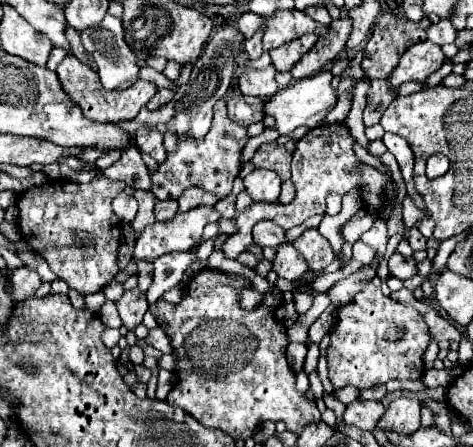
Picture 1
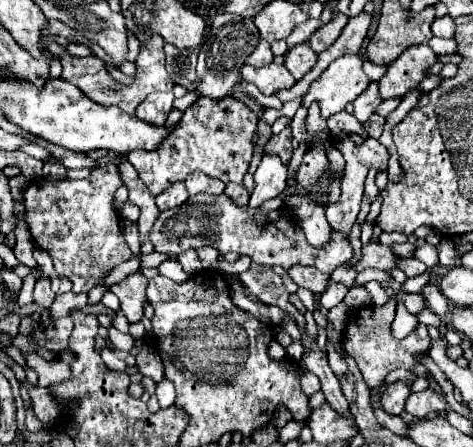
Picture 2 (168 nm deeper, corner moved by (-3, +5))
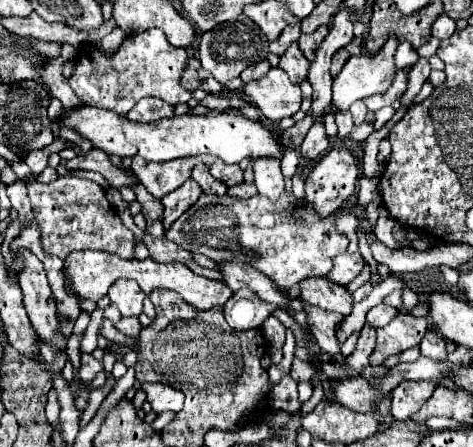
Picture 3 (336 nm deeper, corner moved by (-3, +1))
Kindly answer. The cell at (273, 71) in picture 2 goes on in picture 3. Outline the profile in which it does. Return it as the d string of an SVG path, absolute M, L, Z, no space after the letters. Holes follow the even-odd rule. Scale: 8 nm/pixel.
M280 67L270 69L258 81L246 83L244 93L250 97L250 103L256 105L270 121L280 121L294 115L302 101L300 85L292 83Z

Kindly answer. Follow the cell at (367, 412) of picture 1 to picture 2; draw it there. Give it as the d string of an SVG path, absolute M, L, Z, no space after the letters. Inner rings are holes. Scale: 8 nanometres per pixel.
M396 381L394 385L390 385L384 391L384 411L392 413L392 415L402 415L404 403L410 393L412 393L410 383L406 383L406 381Z

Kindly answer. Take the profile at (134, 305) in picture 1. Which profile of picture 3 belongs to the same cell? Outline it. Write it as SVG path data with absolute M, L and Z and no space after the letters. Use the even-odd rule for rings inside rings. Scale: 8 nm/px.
M116 281L116 285L110 287L108 297L124 317L138 317L142 313L142 301L146 295L136 281Z

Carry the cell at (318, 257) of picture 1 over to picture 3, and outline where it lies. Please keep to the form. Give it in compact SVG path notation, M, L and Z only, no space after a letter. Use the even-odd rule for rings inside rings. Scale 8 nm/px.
M332 149L306 177L304 201L316 209L318 217L328 217L354 193L356 179L358 165L352 153L348 149Z

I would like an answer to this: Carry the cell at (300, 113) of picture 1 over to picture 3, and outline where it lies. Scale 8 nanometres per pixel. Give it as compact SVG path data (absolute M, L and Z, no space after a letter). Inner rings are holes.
M392 35L386 45L376 53L376 55L352 55L346 65L342 67L342 71L334 77L334 97L332 97L332 107L336 111L348 111L348 107L358 101L358 99L366 99L374 93L384 93L390 87L390 81L394 77L394 51L398 47L396 37Z

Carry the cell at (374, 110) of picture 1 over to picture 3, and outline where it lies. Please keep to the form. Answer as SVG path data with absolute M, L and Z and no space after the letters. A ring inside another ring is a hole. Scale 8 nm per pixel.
M356 101L356 103L350 107L350 113L352 113L352 117L354 117L354 125L362 125L364 119L366 119L366 115L368 115L368 109L366 109L364 101Z

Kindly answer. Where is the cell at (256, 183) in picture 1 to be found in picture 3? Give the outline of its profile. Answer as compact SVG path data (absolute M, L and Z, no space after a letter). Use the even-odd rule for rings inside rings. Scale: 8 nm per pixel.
M260 157L260 161L254 161L254 175L254 185L258 187L258 193L262 197L268 197L270 201L278 201L284 191L280 161L272 161L272 157Z

